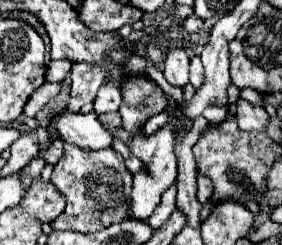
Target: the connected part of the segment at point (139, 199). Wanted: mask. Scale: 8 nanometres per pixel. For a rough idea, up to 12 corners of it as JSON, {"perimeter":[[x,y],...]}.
{"perimeter":[[182,121],[154,135],[114,135],[146,171],[134,175],[126,219],[148,219],[176,183],[174,135]]}

